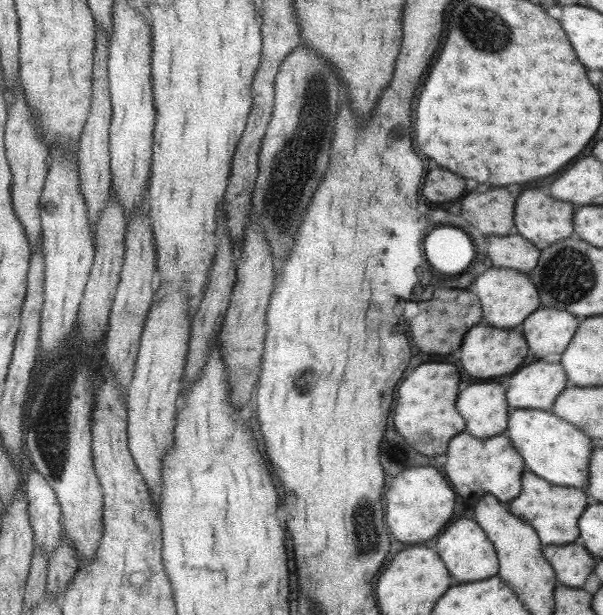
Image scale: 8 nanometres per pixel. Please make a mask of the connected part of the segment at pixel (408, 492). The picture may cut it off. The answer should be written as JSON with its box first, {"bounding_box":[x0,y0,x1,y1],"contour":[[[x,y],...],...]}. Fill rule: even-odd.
{"bounding_box":[385,467,455,543],"contour":[[[409,467],[401,471],[385,491],[385,525],[401,543],[421,543],[439,533],[453,515],[455,493],[437,469]]]}

